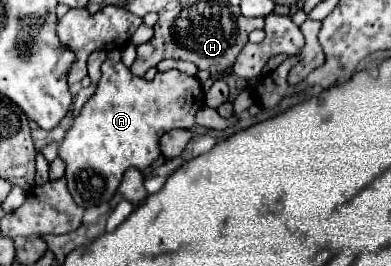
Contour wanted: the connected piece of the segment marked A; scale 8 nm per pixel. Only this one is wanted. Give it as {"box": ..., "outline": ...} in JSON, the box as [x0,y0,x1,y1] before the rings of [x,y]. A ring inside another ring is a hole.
{"box":[59,50,205,208],"outline":[[[119,50],[109,52],[107,60],[103,62],[103,76],[97,84],[97,92],[83,106],[79,118],[75,118],[71,130],[65,134],[65,140],[59,146],[59,156],[67,164],[65,178],[69,182],[69,192],[73,200],[83,208],[109,202],[121,184],[123,172],[127,168],[145,170],[147,166],[151,166],[161,156],[159,138],[173,128],[193,128],[195,114],[203,106],[205,106],[205,92],[197,78],[187,76],[179,70],[167,70],[163,74],[157,72],[157,76],[151,82],[147,82],[131,74],[131,70],[121,62]]]}

